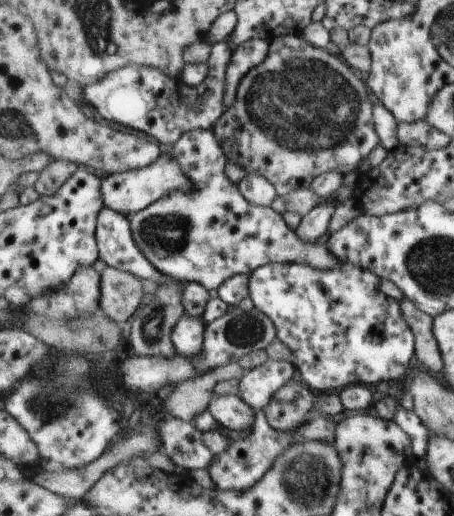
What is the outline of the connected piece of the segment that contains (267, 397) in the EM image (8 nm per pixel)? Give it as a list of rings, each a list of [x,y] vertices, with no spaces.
[[[268,359],[263,365],[249,370],[238,380],[238,396],[243,398],[256,414],[271,405],[273,397],[297,377],[294,364],[283,360]]]

